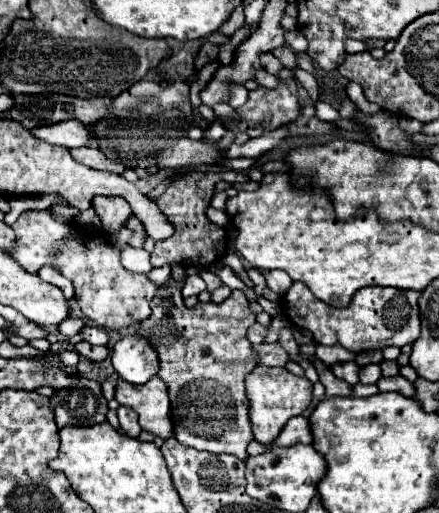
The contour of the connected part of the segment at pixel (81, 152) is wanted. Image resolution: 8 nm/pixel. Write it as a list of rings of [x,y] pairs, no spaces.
[[[74,148],[72,158],[94,170],[106,170],[106,172],[114,172],[114,174],[122,174],[126,170],[122,164],[108,160],[106,154],[102,154],[98,148]]]

